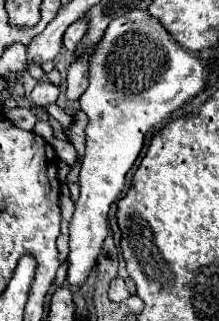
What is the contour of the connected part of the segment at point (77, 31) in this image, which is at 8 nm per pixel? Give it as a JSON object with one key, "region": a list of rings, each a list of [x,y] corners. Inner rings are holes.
{"region":[[[85,19],[75,21],[73,25],[67,27],[67,31],[65,31],[65,35],[63,35],[63,45],[65,45],[69,51],[75,51],[77,43],[83,39],[85,31],[87,31],[87,21],[85,21]]]}

